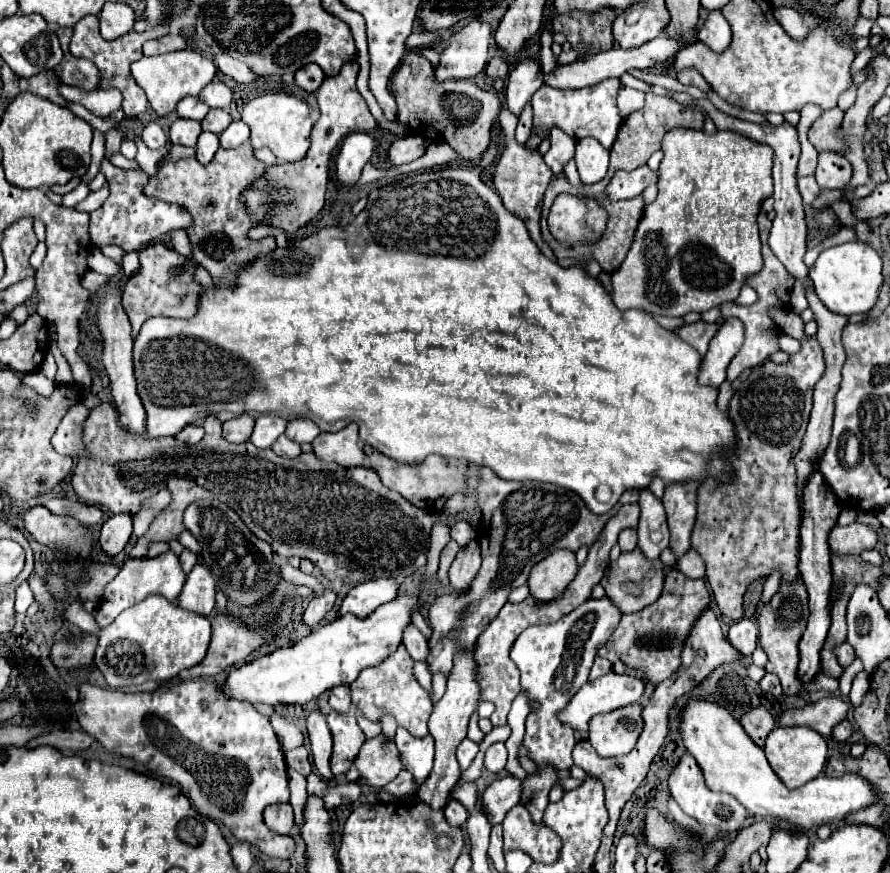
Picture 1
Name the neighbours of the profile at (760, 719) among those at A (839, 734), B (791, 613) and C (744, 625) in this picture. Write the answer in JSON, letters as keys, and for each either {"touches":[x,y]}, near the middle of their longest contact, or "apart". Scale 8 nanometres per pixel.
{"A":"apart","B":"apart","C":"apart"}

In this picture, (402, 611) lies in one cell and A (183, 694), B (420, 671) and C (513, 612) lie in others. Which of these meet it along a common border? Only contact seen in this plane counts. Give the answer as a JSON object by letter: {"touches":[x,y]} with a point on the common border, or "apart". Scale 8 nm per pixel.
{"A":{"touches":[232,697]},"B":"apart","C":"apart"}

